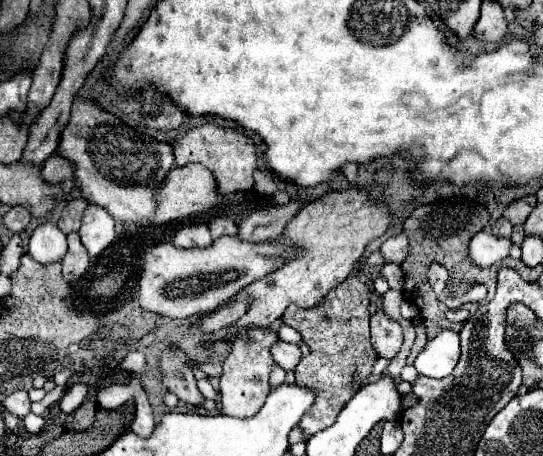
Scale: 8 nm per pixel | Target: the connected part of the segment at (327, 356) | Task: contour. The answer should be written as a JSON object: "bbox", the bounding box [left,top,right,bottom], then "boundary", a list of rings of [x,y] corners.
{"bbox":[282,268,378,438],"boundary":[[[360,268],[356,276],[350,276],[338,288],[334,288],[320,308],[304,310],[292,304],[282,316],[282,322],[298,330],[310,348],[310,354],[304,356],[296,368],[296,384],[314,390],[316,394],[312,408],[298,422],[304,438],[310,438],[318,430],[328,428],[338,418],[346,402],[364,386],[364,380],[372,374],[378,354],[370,344],[368,330],[370,288],[372,274],[366,268]]]}

